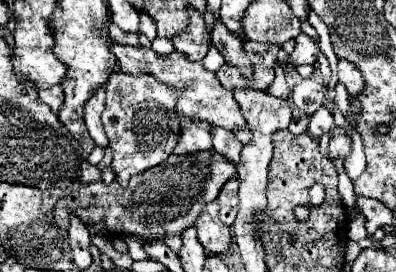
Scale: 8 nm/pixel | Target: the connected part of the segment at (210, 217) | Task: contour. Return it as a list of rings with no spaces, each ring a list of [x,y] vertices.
[[[208,203],[196,219],[198,239],[208,251],[228,251],[232,241],[230,229],[218,219],[218,203]]]

